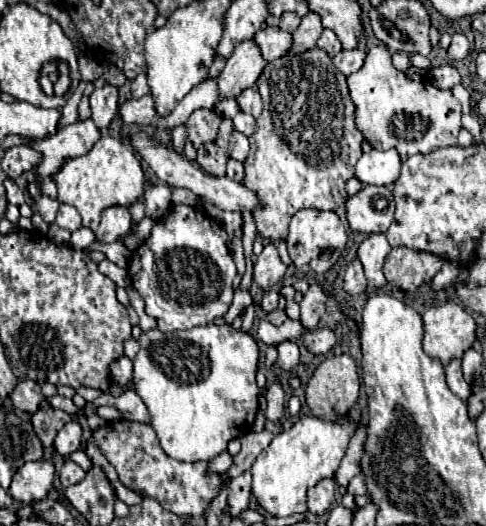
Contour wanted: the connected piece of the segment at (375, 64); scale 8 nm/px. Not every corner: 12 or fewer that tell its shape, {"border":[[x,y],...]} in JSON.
{"border":[[385,45],[347,77],[371,147],[415,153],[457,143],[461,103],[409,79]]}

